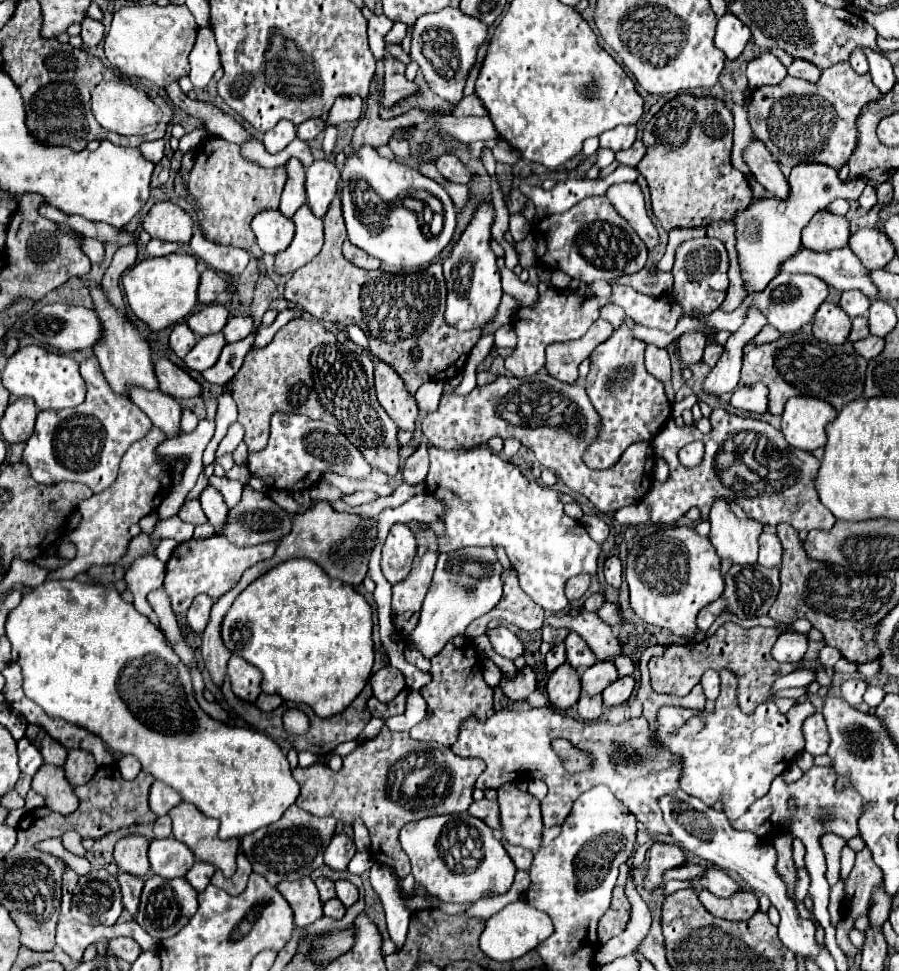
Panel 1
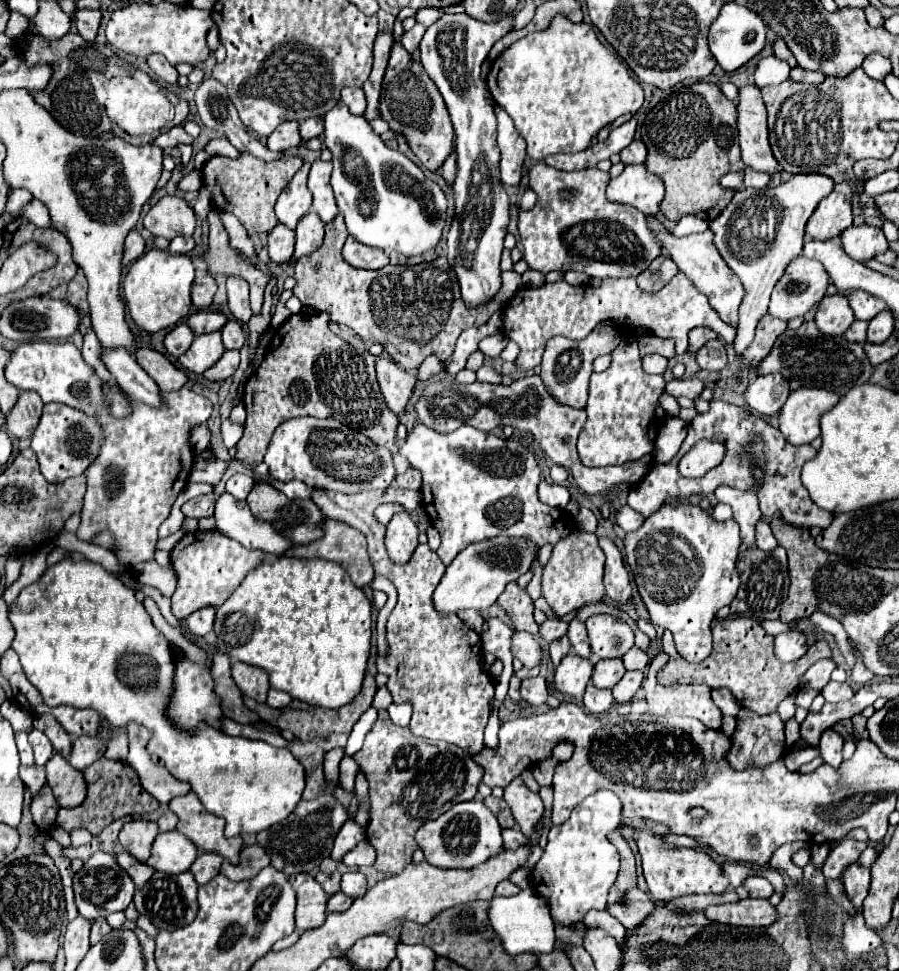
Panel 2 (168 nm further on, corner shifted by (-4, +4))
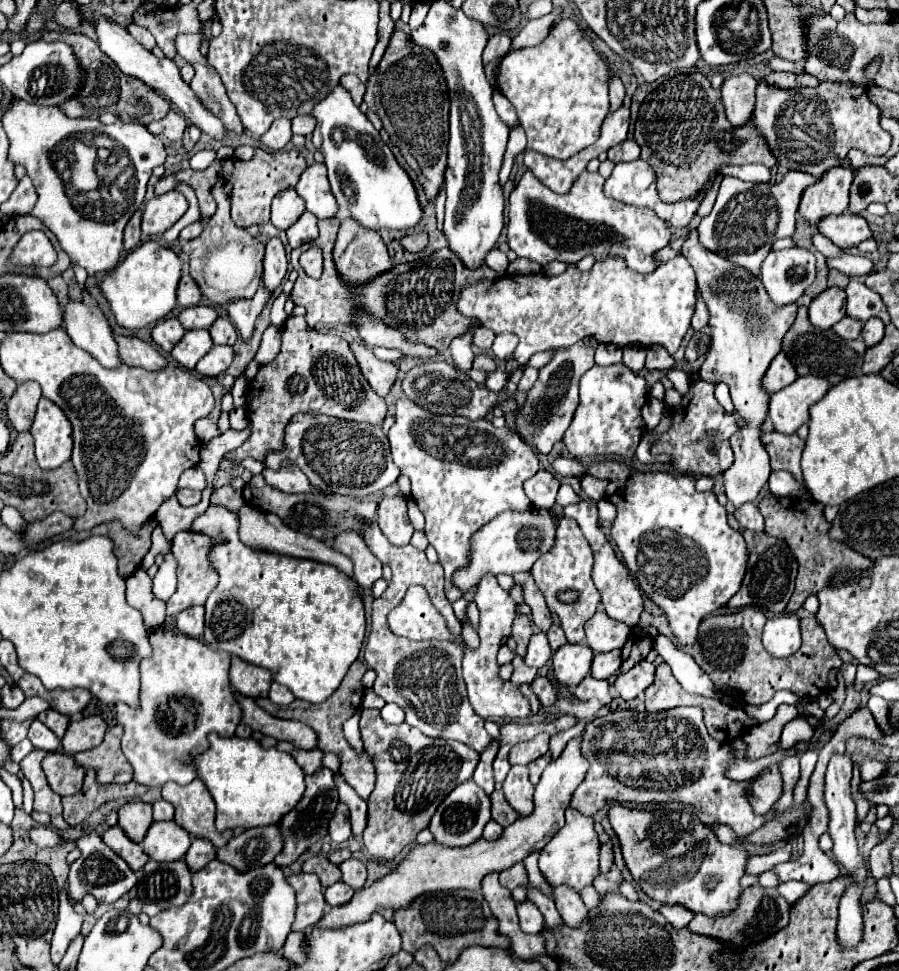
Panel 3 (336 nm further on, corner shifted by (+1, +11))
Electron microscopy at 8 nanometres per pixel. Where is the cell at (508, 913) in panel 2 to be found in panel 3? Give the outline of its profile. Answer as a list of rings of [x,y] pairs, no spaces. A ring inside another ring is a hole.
[[[518,902],[518,918],[520,918],[520,928],[526,934],[540,934],[544,928],[544,918],[540,916],[540,910],[530,902]]]

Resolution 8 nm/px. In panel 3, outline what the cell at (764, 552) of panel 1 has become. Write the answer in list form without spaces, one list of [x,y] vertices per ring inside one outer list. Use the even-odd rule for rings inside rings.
[[[746,502],[746,504],[742,504],[740,508],[736,508],[734,516],[736,516],[736,520],[738,520],[742,526],[746,526],[746,528],[750,528],[750,530],[756,530],[756,532],[762,532],[762,530],[764,530],[762,514],[760,514],[758,508],[754,506],[754,502]]]

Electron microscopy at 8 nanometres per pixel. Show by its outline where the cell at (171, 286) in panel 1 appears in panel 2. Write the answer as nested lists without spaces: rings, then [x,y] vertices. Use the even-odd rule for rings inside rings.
[[[161,249],[147,251],[145,255],[141,255],[141,259],[137,259],[129,267],[123,279],[123,299],[127,301],[129,315],[141,329],[149,333],[177,325],[191,311],[193,277],[195,277],[195,269],[191,257],[173,255]]]

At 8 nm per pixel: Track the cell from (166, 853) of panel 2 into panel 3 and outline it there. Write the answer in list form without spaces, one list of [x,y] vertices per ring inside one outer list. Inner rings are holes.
[[[174,820],[152,822],[140,846],[152,860],[172,862],[172,860],[180,860],[190,848],[190,834]]]

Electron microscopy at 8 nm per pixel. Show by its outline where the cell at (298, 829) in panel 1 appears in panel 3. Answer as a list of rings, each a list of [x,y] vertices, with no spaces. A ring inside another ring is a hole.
[[[318,768],[314,774],[306,776],[306,792],[304,792],[304,798],[300,800],[300,804],[292,812],[288,812],[280,820],[280,828],[282,828],[282,836],[284,836],[284,850],[276,856],[274,864],[280,866],[280,868],[290,866],[312,844],[324,840],[326,834],[328,834],[328,822],[334,816],[336,804],[338,804],[338,790],[336,790],[336,784],[334,784],[334,772],[332,770]]]

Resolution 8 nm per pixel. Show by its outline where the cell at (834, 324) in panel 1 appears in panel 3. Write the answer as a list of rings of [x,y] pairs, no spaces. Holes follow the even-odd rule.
[[[828,288],[824,292],[820,292],[810,308],[808,308],[808,318],[816,328],[832,328],[838,320],[842,320],[846,316],[846,294],[842,288]]]

